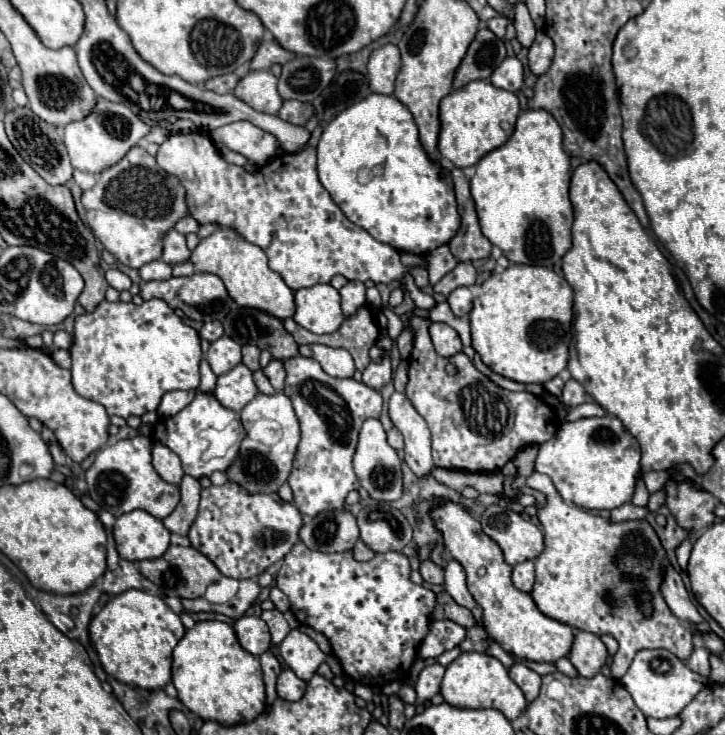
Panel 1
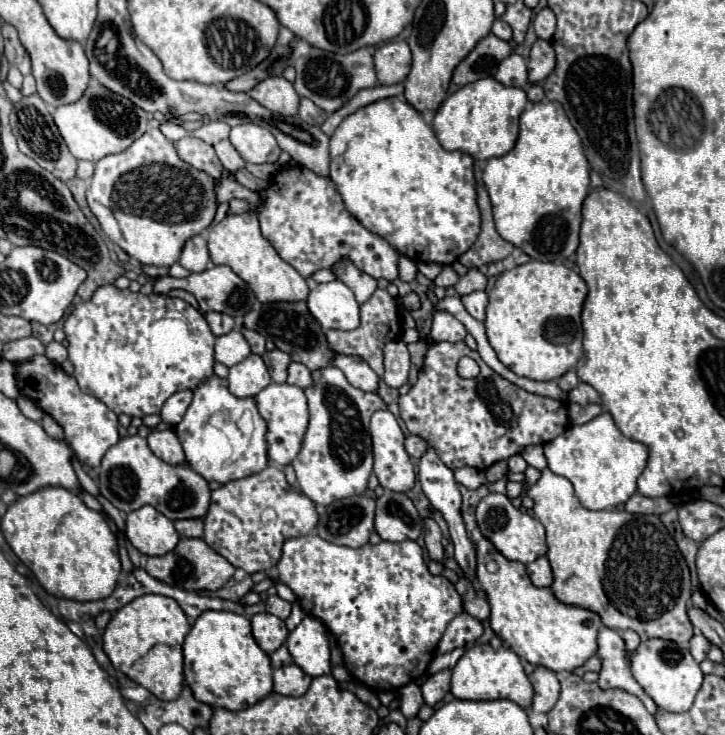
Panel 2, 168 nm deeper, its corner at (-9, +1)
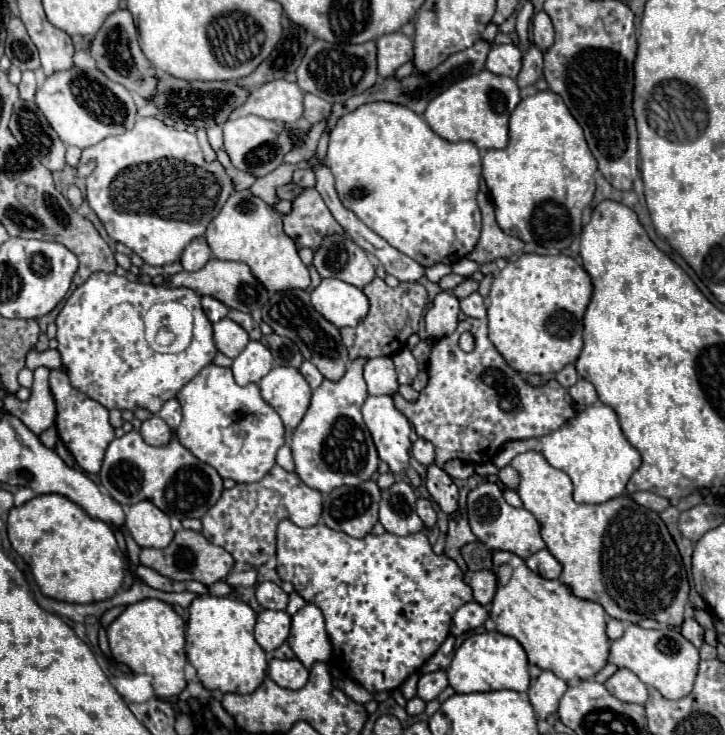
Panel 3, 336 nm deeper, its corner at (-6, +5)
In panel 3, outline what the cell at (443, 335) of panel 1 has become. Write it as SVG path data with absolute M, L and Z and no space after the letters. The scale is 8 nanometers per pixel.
M440 292L424 316L428 338L438 340L452 334L458 326L458 314L460 314L458 298L454 294Z

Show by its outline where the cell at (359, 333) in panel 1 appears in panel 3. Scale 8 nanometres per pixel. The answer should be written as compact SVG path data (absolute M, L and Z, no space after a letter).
M374 278L362 290L370 302L370 310L366 318L354 328L340 328L340 336L344 346L348 346L350 360L356 358L378 358L378 356L392 356L406 346L406 338L418 332L418 320L426 306L426 290L422 284L408 284L400 282L398 288L388 288L384 280Z

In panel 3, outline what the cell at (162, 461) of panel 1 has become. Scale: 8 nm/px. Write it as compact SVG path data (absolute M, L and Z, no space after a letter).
M152 416L150 420L144 420L142 428L140 428L140 434L142 434L144 442L150 444L150 446L166 446L174 436L172 428L158 416Z

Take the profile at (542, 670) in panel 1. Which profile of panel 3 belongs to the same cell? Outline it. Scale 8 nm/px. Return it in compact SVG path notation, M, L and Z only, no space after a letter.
M630 624L622 638L610 644L608 662L632 670L646 686L658 690L668 700L680 700L692 692L698 674L698 648L694 648L678 628L662 626L658 630L644 630Z

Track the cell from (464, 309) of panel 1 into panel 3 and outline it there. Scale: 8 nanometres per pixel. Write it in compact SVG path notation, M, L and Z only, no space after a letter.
M478 292L462 298L460 300L460 308L470 318L480 318L480 320L486 318L486 300Z

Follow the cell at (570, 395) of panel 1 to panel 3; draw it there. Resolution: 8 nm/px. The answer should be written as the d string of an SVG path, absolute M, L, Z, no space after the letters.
M580 378L574 386L570 386L570 388L568 388L568 394L572 396L574 402L584 404L584 406L592 406L592 404L598 402L596 388L594 388L588 380L584 380L584 378Z

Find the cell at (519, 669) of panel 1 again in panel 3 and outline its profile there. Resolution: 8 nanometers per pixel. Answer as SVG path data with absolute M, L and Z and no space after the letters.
M544 670L528 688L528 698L530 704L534 708L534 712L538 714L538 718L546 718L550 714L556 714L558 702L562 698L562 694L566 692L568 684L564 680L560 680L554 672Z

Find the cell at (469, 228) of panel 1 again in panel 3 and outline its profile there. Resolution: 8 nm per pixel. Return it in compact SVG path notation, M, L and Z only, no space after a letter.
M482 192L478 194L478 206L482 212L482 234L476 248L466 258L484 264L484 262L494 262L498 258L512 258L514 254L520 254L524 242L500 230L500 226L494 220L494 204Z

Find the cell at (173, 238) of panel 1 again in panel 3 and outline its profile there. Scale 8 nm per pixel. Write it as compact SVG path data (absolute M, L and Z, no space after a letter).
M200 236L200 238L194 238L186 246L180 262L182 262L184 270L200 270L208 260L210 260L210 248L206 244L206 238Z

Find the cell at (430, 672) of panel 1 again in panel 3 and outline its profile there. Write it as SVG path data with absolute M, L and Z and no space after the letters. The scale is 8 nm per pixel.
M436 670L436 672L424 674L424 676L418 680L418 696L420 696L424 702L430 702L430 700L434 700L446 686L448 686L446 670Z

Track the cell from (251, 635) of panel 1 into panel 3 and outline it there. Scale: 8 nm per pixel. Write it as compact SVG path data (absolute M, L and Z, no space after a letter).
M262 610L258 614L254 626L254 638L266 650L268 656L272 656L272 652L286 642L288 634L290 634L290 616L286 612Z

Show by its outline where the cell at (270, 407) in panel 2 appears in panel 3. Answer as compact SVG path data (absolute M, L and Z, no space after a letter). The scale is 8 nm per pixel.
M276 366L260 382L262 398L278 412L284 422L286 438L304 418L310 404L310 386L296 368Z

